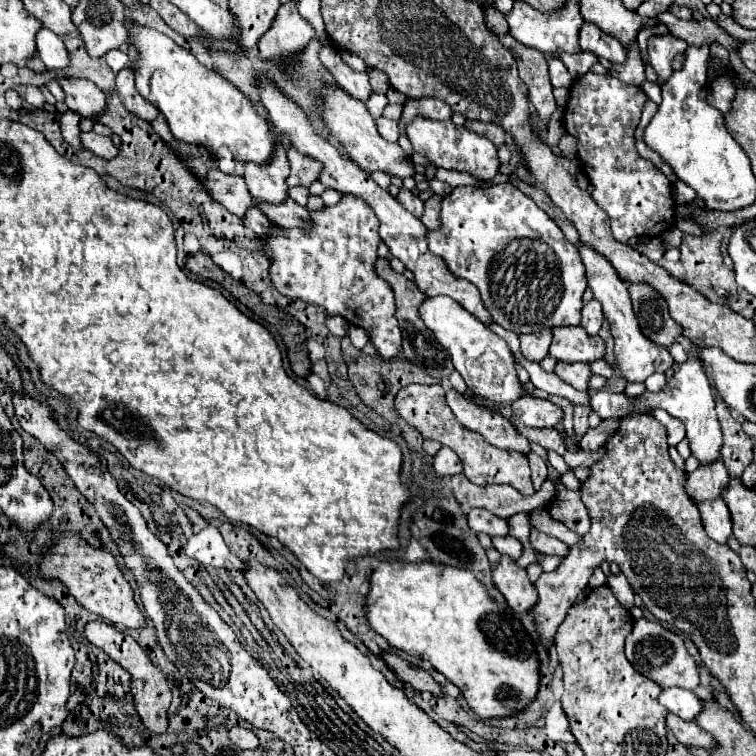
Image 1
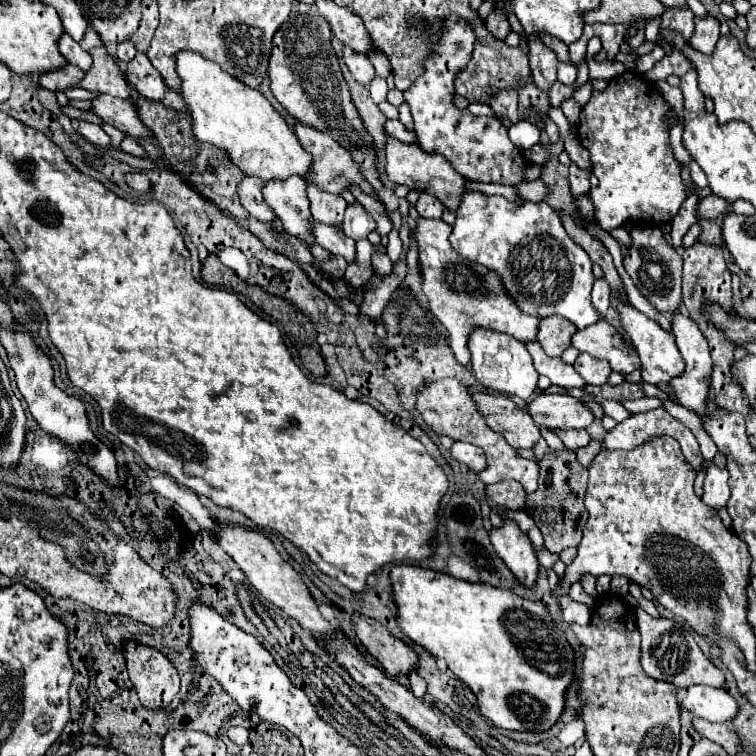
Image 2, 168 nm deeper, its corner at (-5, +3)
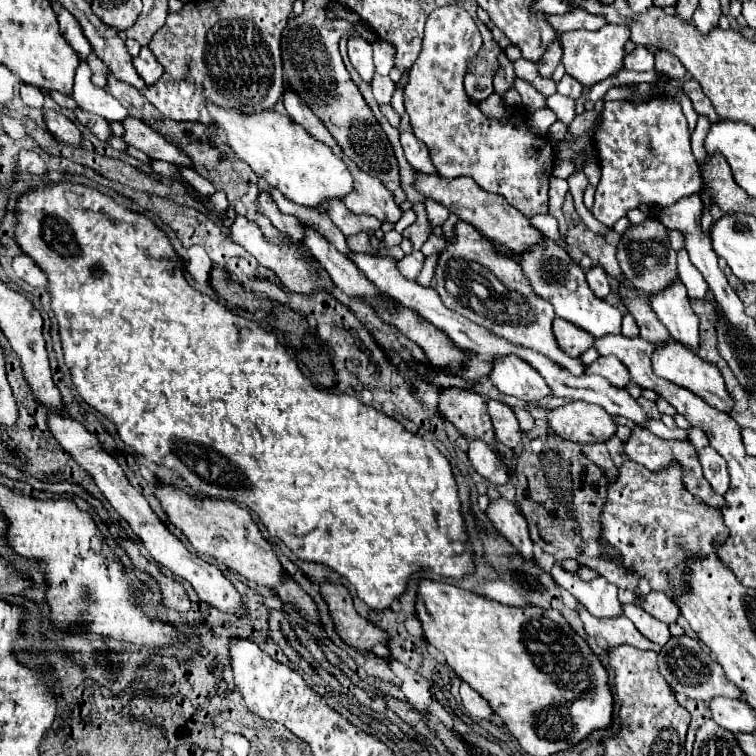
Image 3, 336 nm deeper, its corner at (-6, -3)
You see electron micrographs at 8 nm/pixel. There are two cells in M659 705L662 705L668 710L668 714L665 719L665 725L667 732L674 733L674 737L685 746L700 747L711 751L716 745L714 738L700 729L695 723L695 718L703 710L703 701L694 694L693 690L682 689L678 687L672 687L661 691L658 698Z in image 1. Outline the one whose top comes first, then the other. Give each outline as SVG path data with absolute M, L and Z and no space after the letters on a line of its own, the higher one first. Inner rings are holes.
M672 687L661 691L659 705L685 721L695 722L695 718L703 710L703 701L694 694L693 690Z
M673 713L667 714L665 725L667 732L674 733L674 737L685 746L700 747L711 751L716 745L714 738L707 731L700 729L695 722L685 721Z

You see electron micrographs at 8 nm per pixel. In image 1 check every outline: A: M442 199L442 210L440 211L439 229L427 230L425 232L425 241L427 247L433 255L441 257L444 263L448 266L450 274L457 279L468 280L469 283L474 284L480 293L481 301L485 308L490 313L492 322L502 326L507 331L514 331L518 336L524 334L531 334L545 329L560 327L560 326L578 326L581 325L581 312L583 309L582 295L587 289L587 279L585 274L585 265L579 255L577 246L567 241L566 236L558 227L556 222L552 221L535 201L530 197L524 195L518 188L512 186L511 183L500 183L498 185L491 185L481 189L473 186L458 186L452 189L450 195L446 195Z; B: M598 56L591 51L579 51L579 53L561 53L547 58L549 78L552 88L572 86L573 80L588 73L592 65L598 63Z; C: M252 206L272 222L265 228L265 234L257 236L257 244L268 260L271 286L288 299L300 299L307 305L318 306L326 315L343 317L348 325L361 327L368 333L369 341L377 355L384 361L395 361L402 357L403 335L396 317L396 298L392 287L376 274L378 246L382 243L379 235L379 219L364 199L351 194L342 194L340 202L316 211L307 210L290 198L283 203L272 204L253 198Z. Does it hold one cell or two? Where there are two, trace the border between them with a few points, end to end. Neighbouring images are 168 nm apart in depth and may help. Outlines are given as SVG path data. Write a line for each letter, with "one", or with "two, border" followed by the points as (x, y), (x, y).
A: one
B: two, border (554, 56), (561, 61), (573, 79)
C: two, border (308, 210), (307, 227), (296, 226), (287, 228), (273, 224)

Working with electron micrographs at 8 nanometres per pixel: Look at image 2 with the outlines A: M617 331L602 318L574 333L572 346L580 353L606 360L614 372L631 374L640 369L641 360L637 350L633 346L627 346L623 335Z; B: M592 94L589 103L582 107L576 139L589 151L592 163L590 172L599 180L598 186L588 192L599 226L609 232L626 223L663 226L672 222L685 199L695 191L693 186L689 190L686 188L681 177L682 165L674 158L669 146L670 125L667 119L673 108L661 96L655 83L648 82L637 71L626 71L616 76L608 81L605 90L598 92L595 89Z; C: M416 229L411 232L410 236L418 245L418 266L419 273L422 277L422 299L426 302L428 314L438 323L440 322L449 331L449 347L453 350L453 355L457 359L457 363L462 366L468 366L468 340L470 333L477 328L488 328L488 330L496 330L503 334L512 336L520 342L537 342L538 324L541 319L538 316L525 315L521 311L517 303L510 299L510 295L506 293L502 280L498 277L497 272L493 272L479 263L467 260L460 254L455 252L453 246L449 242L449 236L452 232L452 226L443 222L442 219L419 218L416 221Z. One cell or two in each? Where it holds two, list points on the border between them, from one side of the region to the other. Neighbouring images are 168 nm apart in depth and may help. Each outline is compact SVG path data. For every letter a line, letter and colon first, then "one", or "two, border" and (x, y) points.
A: one
B: one
C: one

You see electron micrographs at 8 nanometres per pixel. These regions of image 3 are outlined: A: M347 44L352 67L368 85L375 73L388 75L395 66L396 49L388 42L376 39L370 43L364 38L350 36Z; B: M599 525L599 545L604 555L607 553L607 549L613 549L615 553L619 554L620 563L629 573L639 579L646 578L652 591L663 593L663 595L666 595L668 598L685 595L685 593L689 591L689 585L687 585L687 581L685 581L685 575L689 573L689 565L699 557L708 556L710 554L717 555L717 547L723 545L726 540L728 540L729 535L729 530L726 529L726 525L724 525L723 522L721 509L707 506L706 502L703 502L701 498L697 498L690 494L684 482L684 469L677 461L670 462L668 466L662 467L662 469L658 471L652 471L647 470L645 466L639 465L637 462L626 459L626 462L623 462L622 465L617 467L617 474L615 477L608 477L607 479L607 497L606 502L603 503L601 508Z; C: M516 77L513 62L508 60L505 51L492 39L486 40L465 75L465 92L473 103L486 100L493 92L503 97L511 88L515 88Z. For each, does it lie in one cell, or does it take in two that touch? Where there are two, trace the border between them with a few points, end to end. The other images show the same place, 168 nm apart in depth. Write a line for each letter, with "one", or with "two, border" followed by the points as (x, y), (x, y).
A: two, border (371, 43), (372, 58), (375, 72)
B: one
C: two, border (502, 50), (497, 71), (493, 75), (493, 91)

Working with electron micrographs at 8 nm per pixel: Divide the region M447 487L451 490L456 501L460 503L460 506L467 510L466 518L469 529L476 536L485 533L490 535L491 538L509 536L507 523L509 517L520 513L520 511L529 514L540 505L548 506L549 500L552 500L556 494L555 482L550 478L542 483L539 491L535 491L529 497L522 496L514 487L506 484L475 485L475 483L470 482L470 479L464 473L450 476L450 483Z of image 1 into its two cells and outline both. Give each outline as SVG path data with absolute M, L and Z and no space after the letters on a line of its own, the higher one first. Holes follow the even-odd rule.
M464 473L450 476L450 483L447 487L449 487L456 501L460 503L460 506L463 507L464 510L469 508L486 509L486 511L492 512L493 515L506 520L520 513L520 511L529 514L540 505L548 506L549 500L552 500L553 496L556 494L555 482L550 478L542 483L539 491L535 491L533 495L529 495L529 497L522 496L514 487L506 484L475 485L475 483L470 482L470 479L468 479Z
M469 508L466 513L469 529L478 536L481 533L494 537L509 536L507 520L481 508Z

